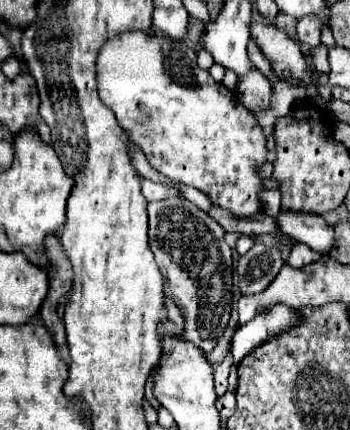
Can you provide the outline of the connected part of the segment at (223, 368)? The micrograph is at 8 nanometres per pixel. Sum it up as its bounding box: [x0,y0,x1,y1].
[214,352,233,397]

